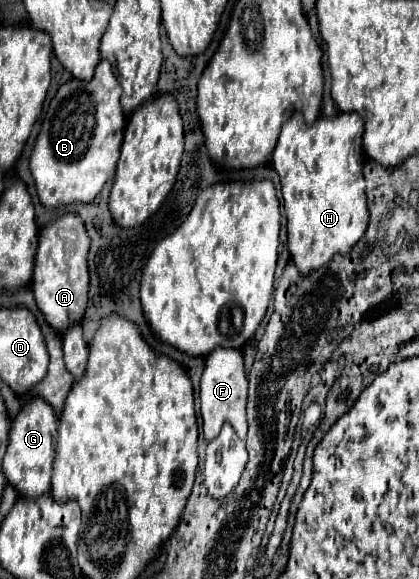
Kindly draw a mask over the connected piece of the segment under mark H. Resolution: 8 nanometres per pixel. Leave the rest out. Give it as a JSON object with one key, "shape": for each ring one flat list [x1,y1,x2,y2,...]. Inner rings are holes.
{"shape":[[294,113,292,119,288,119,284,125,282,125,282,133,280,133,280,139,278,139,278,145,274,149,274,155,272,155,272,167,278,171,280,175,280,183,282,183,282,195,284,195,284,209,286,209,286,217,288,217,288,251,290,251,290,257,294,261,294,265,298,267,298,271,302,275,308,275,312,273,314,269,320,269,322,265,326,265,334,255,348,255,352,251,352,247,360,241,360,237,364,235,366,227,368,227,368,207,366,207,366,183,364,183,364,177,362,175,352,175,350,169,348,169,348,155,350,155,350,149,354,145,354,141,362,135,362,119,356,115,356,113,340,113,338,117,320,117,314,125,306,125,302,121,302,113]]}

